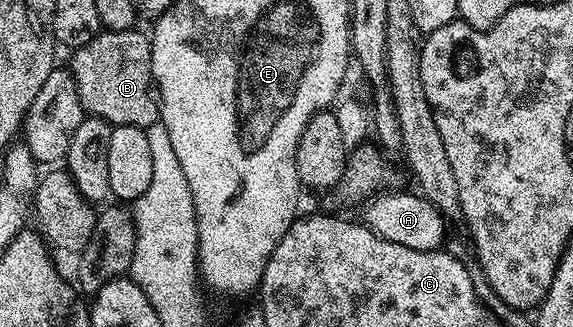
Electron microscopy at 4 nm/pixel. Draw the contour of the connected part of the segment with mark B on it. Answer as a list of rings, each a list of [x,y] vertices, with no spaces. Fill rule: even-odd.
[[[141,29],[102,30],[100,35],[76,48],[67,63],[79,89],[86,116],[106,119],[113,127],[147,129],[159,119],[155,80],[151,73],[151,39]]]

